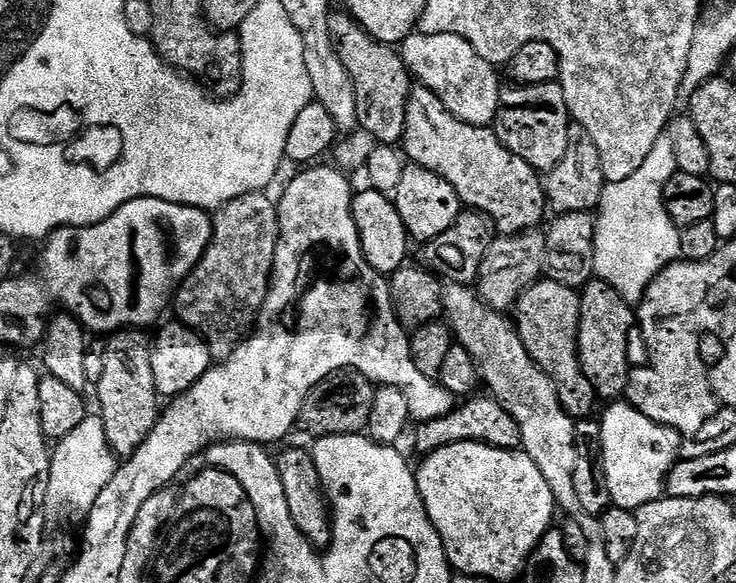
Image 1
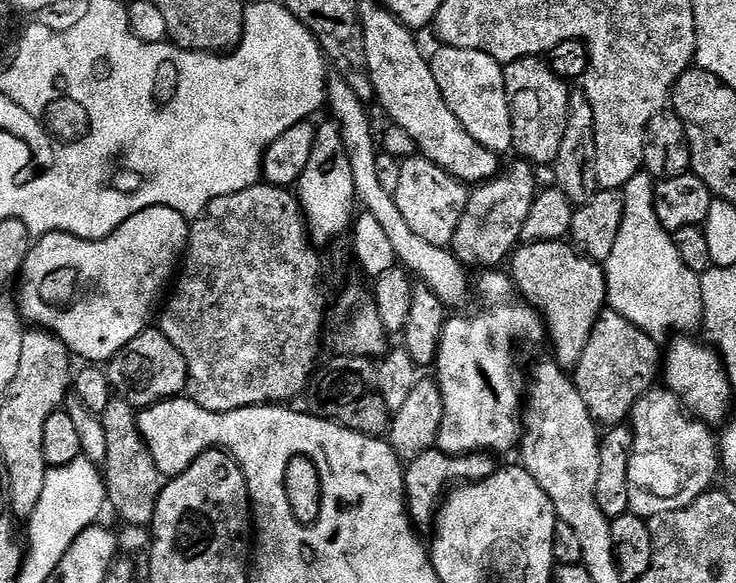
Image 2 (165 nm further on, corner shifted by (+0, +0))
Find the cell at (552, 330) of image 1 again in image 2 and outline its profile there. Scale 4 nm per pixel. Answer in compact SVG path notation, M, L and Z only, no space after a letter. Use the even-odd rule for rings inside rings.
M563 239L538 241L536 244L521 243L510 257L511 264L510 275L517 290L543 316L551 347L556 347L555 363L565 370L574 370L578 366L584 347L588 345L588 339L600 313L605 311L608 304L608 277L605 269Z

